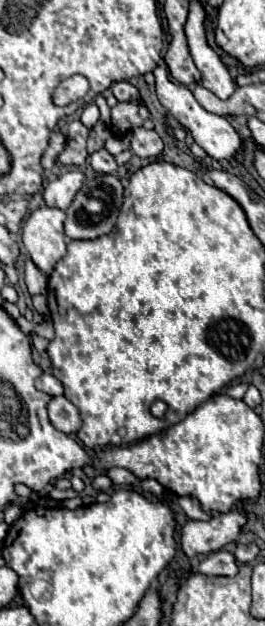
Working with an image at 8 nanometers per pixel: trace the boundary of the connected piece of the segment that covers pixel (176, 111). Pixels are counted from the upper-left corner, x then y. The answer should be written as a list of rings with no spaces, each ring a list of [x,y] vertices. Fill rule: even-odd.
[[[157,67],[157,69],[153,71],[153,75],[155,75],[155,93],[157,93],[161,105],[167,109],[167,113],[169,113],[175,121],[181,123],[181,127],[185,127],[185,129],[193,135],[195,143],[197,143],[199,147],[203,147],[209,157],[213,157],[213,159],[217,159],[217,161],[223,161],[223,159],[231,159],[231,157],[239,151],[239,147],[241,147],[239,133],[235,131],[235,127],[233,127],[225,117],[219,117],[219,115],[215,115],[215,113],[205,111],[205,109],[197,103],[197,99],[193,97],[193,93],[191,93],[187,87],[175,85],[175,81],[169,79],[167,69]]]

